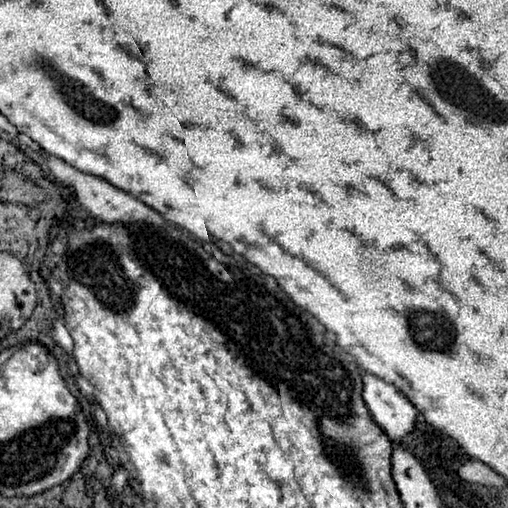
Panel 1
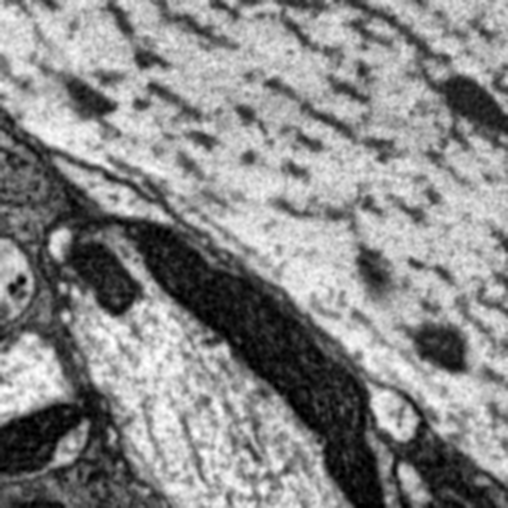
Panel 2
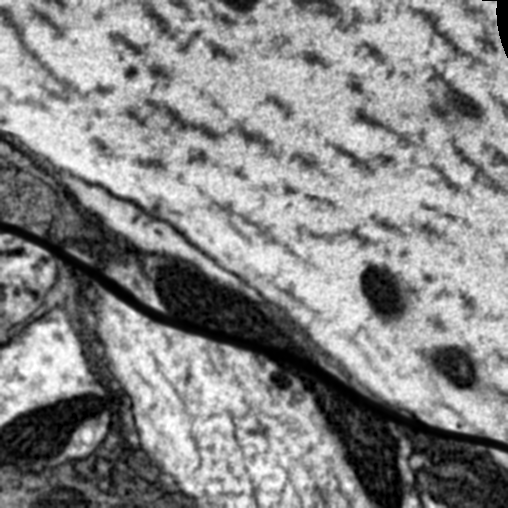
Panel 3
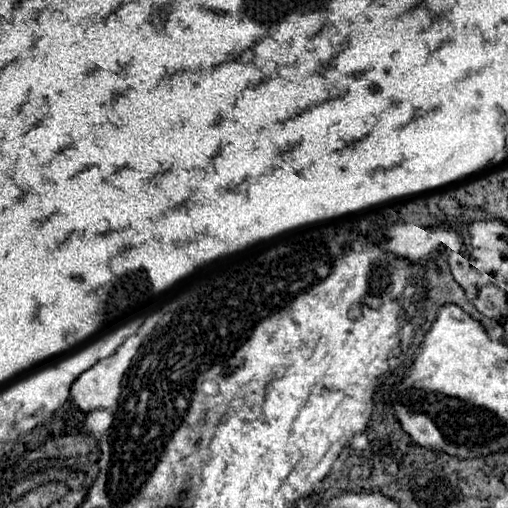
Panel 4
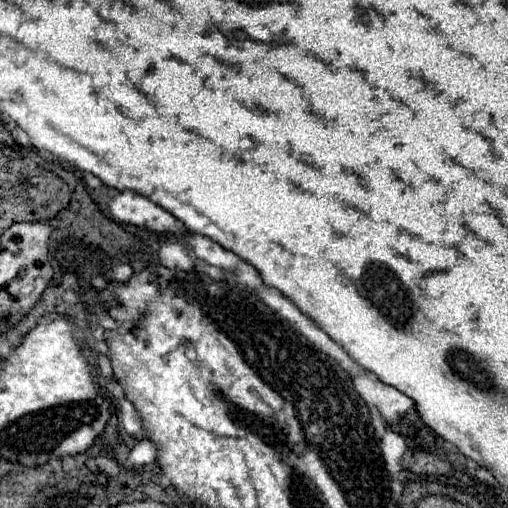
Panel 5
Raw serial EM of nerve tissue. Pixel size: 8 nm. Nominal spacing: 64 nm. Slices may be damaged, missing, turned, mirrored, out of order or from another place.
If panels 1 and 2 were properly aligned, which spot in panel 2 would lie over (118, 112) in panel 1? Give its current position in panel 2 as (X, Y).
(114, 102)

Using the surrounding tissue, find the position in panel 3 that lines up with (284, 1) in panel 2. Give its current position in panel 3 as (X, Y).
(271, 5)

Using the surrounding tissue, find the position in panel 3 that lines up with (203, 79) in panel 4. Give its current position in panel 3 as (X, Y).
(302, 71)

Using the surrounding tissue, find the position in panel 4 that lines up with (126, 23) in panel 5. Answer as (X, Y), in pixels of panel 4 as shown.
(395, 41)

